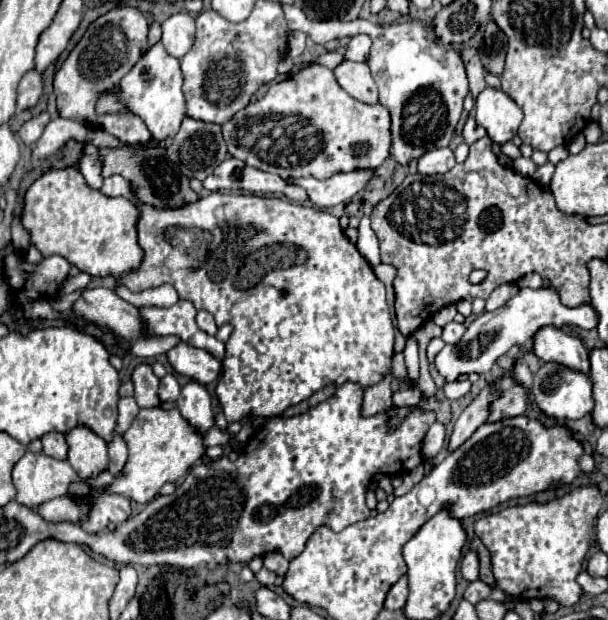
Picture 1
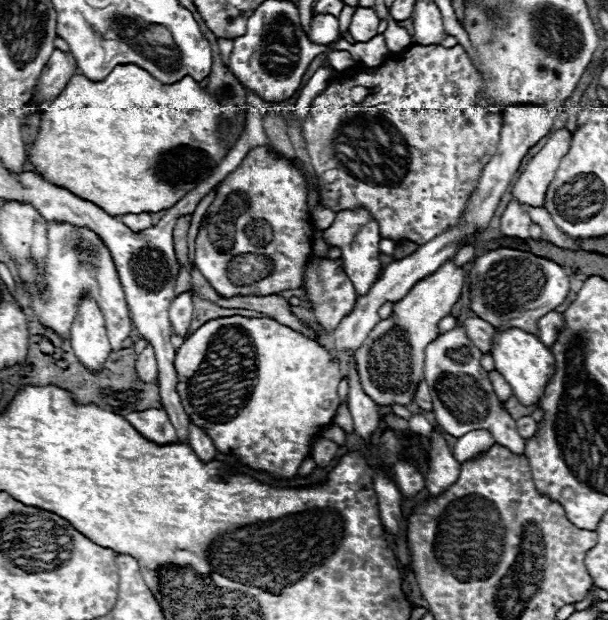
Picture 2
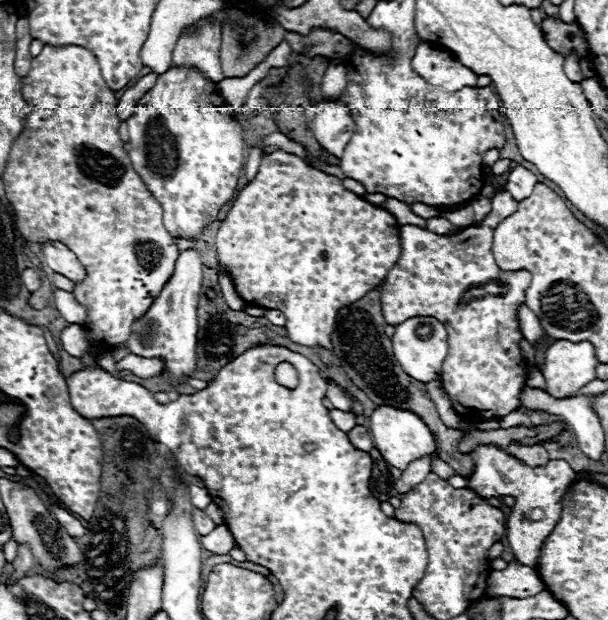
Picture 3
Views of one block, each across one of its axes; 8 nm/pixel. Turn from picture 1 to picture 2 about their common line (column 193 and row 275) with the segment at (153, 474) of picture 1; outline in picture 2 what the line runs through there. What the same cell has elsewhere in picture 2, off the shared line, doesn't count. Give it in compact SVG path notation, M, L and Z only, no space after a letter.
M446 260L434 274L422 278L414 288L394 304L392 316L376 324L368 334L362 348L356 352L356 370L364 394L372 396L382 406L410 404L424 370L424 350L438 336L438 322L458 302L464 286L466 272L450 260Z

